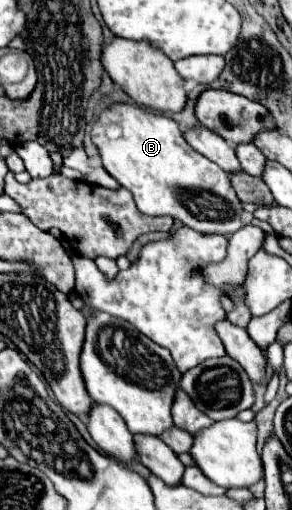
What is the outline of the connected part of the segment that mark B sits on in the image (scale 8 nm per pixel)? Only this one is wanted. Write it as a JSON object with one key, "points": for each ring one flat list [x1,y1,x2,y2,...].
{"points":[[115,103,101,113,91,137,99,147,107,173,133,193,137,209,145,215,171,215,205,235,219,233,227,237,245,227,241,217,243,203,229,183,229,173,201,153,195,153,171,117,137,105]]}

